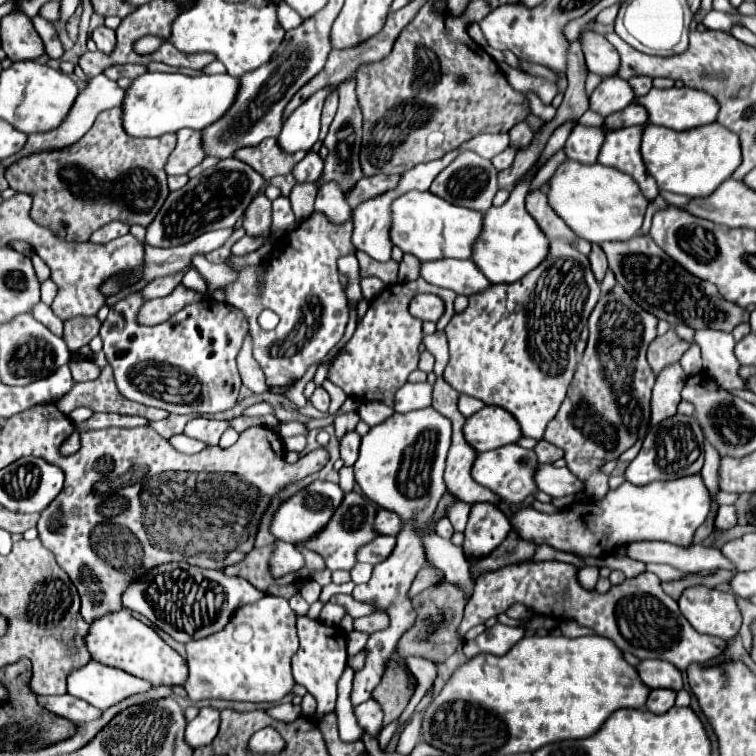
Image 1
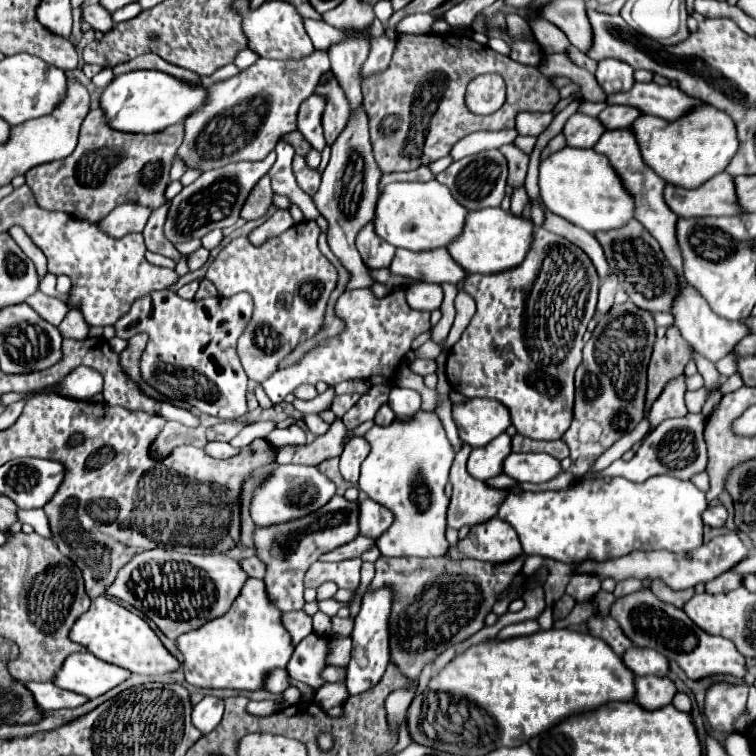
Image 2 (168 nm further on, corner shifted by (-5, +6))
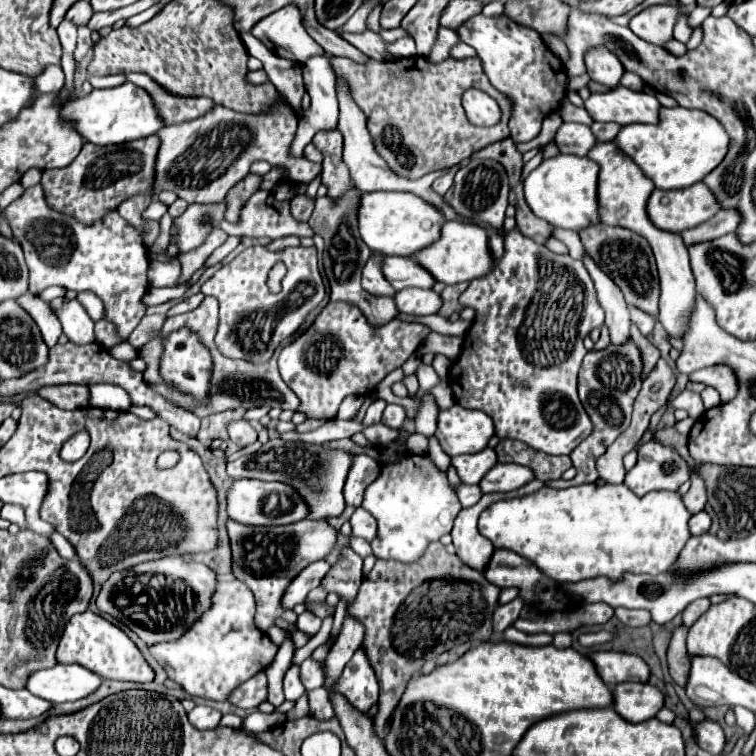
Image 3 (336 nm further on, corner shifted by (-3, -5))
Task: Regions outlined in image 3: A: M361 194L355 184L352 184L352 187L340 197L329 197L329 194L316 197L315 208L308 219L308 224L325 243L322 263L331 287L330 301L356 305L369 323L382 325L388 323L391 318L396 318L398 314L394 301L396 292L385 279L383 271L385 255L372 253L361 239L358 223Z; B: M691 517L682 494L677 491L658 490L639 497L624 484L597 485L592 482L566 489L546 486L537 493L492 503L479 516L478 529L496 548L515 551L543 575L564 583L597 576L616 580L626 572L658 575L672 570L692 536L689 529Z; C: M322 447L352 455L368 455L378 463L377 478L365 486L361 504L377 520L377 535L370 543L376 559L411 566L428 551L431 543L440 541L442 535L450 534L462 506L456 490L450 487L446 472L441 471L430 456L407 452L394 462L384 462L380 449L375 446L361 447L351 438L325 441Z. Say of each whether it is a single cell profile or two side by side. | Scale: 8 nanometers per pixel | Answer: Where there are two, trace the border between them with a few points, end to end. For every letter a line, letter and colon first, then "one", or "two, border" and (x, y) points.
A: two, border (372, 253), (361, 269), (361, 285), (369, 293), (393, 296)
B: one
C: one

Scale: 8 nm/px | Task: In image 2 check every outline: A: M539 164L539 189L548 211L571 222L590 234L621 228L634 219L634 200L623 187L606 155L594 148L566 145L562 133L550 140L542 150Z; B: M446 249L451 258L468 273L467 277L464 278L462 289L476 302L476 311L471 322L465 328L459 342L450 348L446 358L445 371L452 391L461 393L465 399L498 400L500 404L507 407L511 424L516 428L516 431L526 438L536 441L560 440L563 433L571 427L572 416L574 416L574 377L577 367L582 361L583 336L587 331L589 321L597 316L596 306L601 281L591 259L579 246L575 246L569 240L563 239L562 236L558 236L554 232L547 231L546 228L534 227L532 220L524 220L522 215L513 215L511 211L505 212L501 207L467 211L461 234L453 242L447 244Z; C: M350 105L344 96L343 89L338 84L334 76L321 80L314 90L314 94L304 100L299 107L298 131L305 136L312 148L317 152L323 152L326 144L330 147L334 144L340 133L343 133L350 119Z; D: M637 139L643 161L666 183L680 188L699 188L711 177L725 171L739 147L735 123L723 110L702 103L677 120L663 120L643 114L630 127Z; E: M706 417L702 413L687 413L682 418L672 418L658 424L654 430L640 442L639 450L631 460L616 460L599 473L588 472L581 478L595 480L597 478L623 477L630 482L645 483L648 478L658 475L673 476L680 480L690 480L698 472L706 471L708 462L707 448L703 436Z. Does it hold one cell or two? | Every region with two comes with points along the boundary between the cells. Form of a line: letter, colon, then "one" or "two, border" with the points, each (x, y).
A: two, border (565, 144), (560, 149), (540, 160)
B: two, border (534, 227), (530, 246), (517, 266), (492, 273), (476, 272), (468, 274)
C: two, border (314, 94), (317, 93), (324, 99), (320, 124), (326, 143)
D: one
E: one

